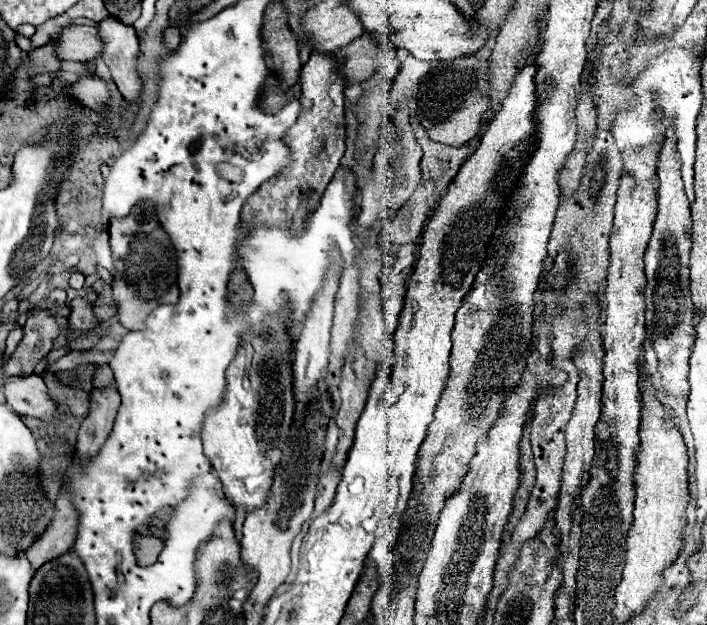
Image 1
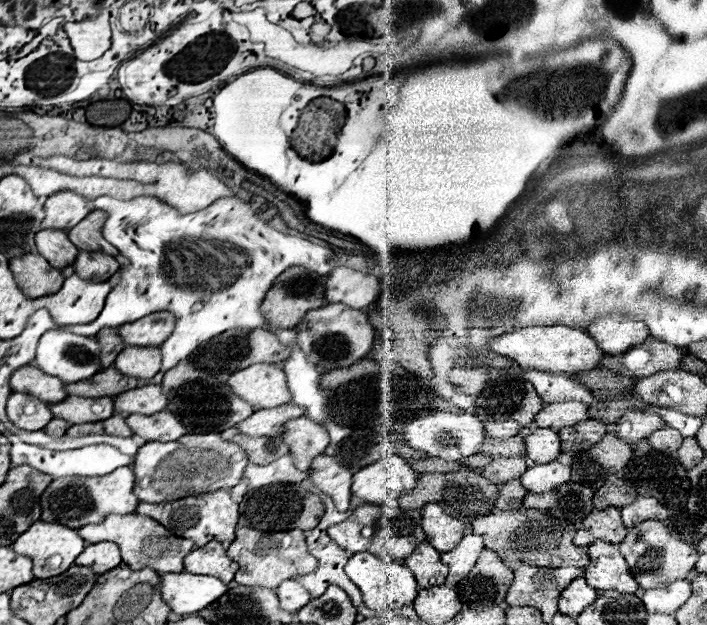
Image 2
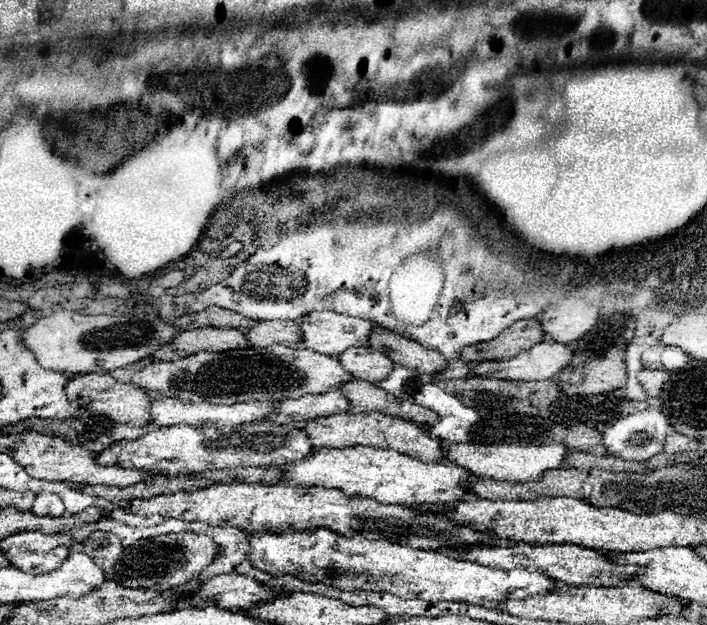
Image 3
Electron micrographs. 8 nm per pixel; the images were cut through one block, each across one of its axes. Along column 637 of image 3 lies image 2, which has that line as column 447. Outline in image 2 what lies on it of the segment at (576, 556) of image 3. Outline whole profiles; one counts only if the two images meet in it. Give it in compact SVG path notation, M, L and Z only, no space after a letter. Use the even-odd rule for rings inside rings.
M422 542L406 560L404 564L414 572L418 584L422 588L442 586L448 576L448 566L440 562L440 552L434 550L428 542Z

